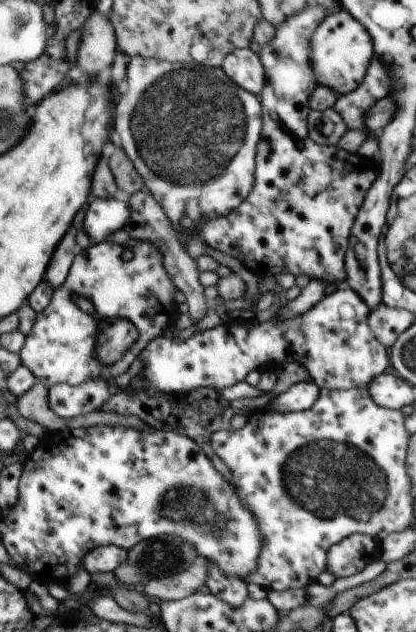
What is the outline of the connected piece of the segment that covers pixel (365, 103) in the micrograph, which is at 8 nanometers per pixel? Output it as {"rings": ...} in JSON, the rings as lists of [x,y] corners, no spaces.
{"rings":[[[373,55],[360,86],[353,92],[337,98],[333,110],[340,114],[347,125],[347,130],[362,130],[366,138],[368,136],[378,137],[378,132],[372,132],[366,126],[366,114],[376,102],[389,96],[394,90],[394,84],[390,82],[390,76],[386,70],[388,68],[380,66],[380,62]]]}

